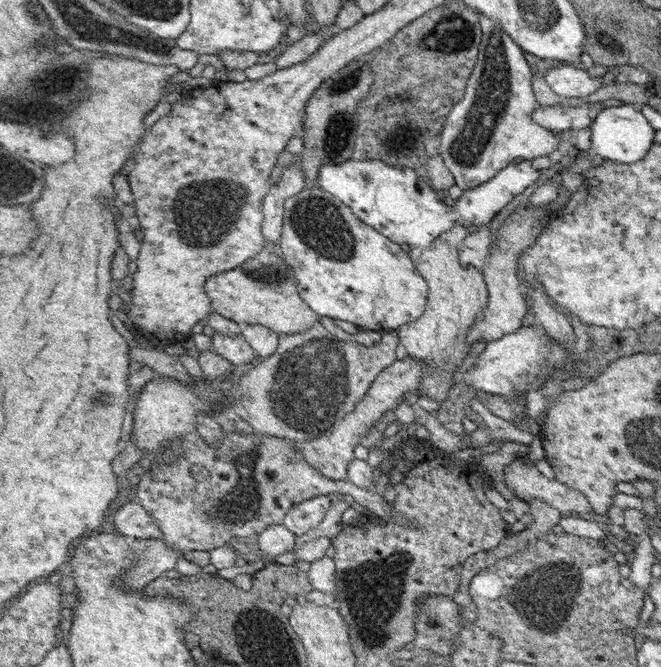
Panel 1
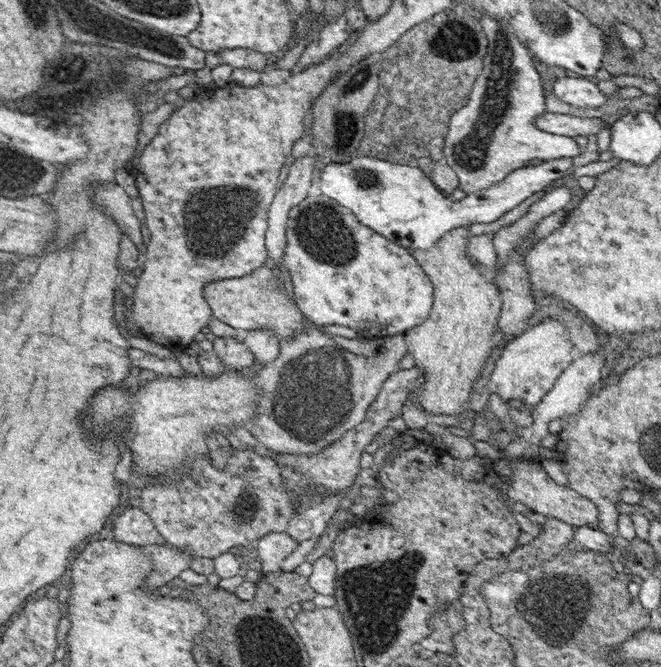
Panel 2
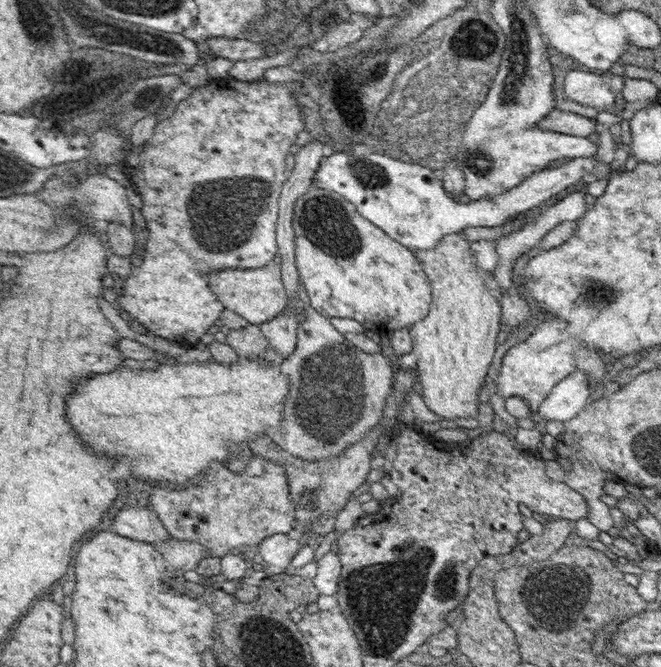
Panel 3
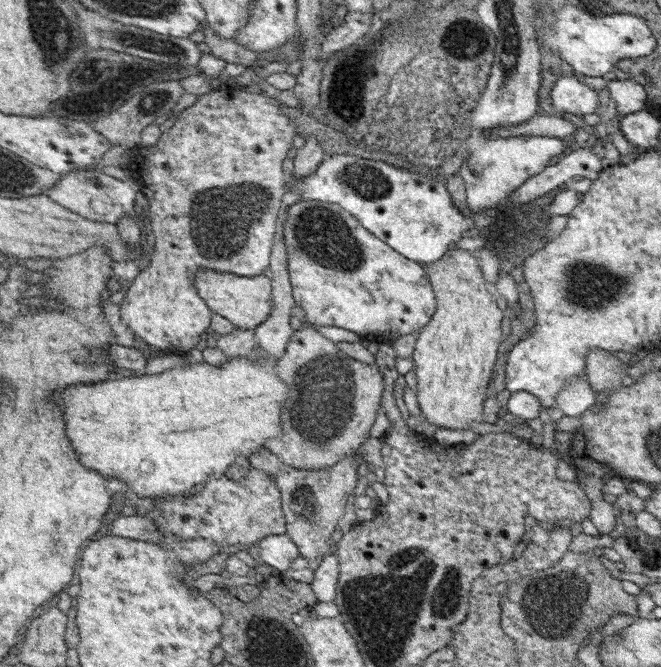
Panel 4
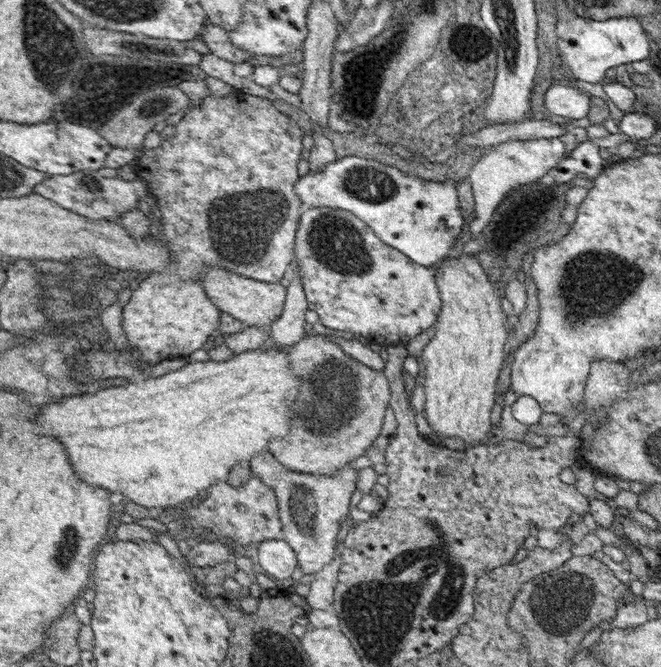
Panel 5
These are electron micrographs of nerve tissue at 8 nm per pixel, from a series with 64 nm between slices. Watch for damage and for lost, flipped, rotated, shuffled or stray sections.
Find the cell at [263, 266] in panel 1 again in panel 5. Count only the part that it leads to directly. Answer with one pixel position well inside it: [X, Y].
[258, 304]

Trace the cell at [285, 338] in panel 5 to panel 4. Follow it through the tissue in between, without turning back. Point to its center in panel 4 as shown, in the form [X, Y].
[272, 336]

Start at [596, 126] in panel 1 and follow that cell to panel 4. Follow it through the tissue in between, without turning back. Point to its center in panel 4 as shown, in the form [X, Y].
[641, 129]

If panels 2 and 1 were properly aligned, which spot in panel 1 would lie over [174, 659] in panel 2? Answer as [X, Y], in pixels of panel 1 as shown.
[176, 652]

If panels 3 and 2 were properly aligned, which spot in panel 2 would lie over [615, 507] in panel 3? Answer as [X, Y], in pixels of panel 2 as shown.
[625, 514]

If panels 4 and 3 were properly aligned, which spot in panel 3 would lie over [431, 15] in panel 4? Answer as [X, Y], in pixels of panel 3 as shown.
[445, 16]

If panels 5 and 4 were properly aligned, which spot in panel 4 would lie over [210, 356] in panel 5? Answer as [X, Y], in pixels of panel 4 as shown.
[208, 356]

